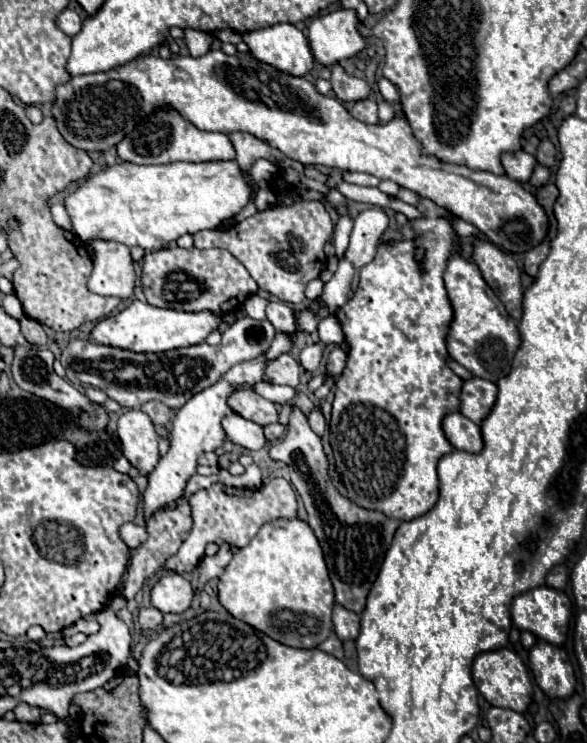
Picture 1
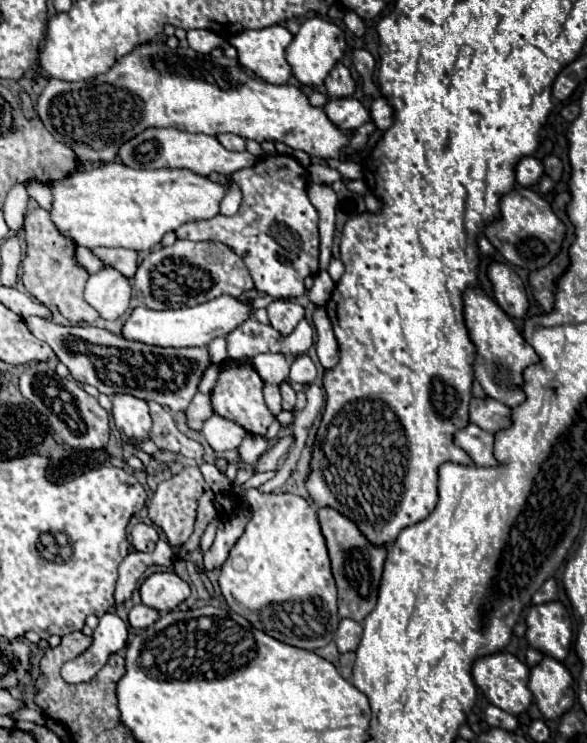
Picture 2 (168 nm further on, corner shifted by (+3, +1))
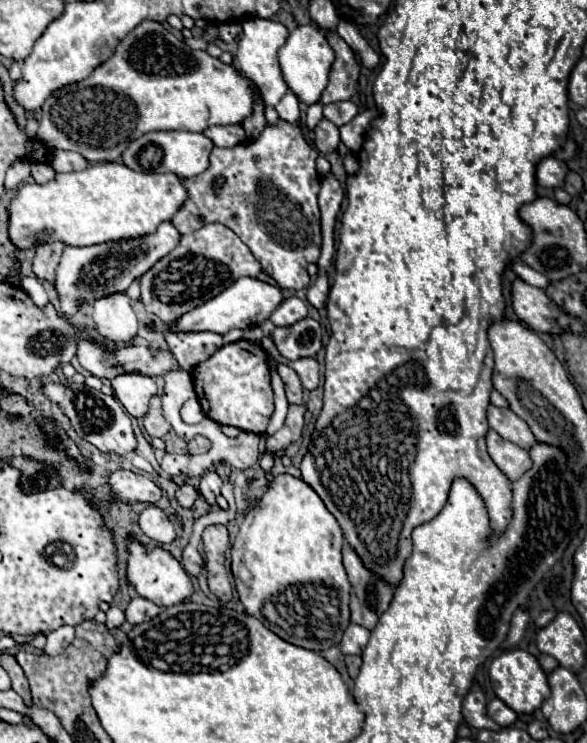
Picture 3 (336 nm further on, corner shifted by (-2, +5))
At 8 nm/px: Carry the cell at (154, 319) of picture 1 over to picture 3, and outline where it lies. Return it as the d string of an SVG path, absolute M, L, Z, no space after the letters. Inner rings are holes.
M242 277L236 283L232 283L228 289L224 289L218 297L206 301L204 305L188 311L182 315L176 323L176 331L214 331L214 333L228 333L230 329L246 329L250 325L260 325L270 317L270 313L282 303L284 295L278 285L264 283L254 277Z

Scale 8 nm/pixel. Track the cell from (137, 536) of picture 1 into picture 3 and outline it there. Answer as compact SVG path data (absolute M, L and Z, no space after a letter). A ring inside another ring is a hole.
M148 505L148 507L140 513L140 527L142 527L142 531L144 531L150 539L154 539L154 541L158 541L158 543L162 543L162 545L172 543L174 537L176 537L174 525L170 523L168 515L166 515L160 507L156 507L156 505Z

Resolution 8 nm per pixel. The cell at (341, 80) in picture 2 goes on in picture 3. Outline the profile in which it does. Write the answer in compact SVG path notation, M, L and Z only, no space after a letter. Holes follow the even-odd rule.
M326 33L328 45L332 47L336 59L330 69L330 83L322 93L322 103L336 103L352 99L358 85L360 65L356 61L354 51L348 47L348 43L338 33Z

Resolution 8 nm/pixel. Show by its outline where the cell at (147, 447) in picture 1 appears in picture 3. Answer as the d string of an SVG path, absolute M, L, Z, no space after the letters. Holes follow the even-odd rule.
M122 373L112 379L112 389L126 411L140 419L148 411L150 397L156 395L156 381L142 373Z

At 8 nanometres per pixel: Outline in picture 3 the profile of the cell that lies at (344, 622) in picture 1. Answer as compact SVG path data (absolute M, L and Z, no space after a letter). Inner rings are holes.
M350 623L346 633L344 633L344 639L340 643L340 651L344 655L362 655L366 643L370 639L370 631L356 625L356 623Z

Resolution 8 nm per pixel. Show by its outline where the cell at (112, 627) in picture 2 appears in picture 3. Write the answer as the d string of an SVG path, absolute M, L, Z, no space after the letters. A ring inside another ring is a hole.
M110 607L108 613L106 613L106 627L108 629L114 629L114 627L120 627L126 619L124 619L124 611L120 611L118 607Z

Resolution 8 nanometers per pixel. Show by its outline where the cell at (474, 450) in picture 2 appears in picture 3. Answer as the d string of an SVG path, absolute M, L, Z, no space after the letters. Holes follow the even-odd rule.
M490 431L488 433L486 443L488 443L490 457L506 473L506 477L510 481L520 479L522 473L526 473L532 467L532 459L530 459L528 451L524 451L518 445L514 445L512 441L502 439L496 431Z

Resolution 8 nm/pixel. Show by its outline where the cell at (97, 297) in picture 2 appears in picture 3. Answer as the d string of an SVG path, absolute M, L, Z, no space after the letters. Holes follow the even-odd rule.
M110 295L108 299L98 299L94 303L92 315L96 329L108 341L120 345L132 345L138 333L138 319L130 307L128 295Z

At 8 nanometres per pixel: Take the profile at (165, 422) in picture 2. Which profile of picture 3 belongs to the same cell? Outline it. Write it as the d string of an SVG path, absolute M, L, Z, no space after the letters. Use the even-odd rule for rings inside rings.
M152 397L150 399L150 407L148 413L142 419L142 425L146 429L146 433L150 437L164 437L170 431L170 423L164 419L162 415L162 405L160 405L160 397Z

